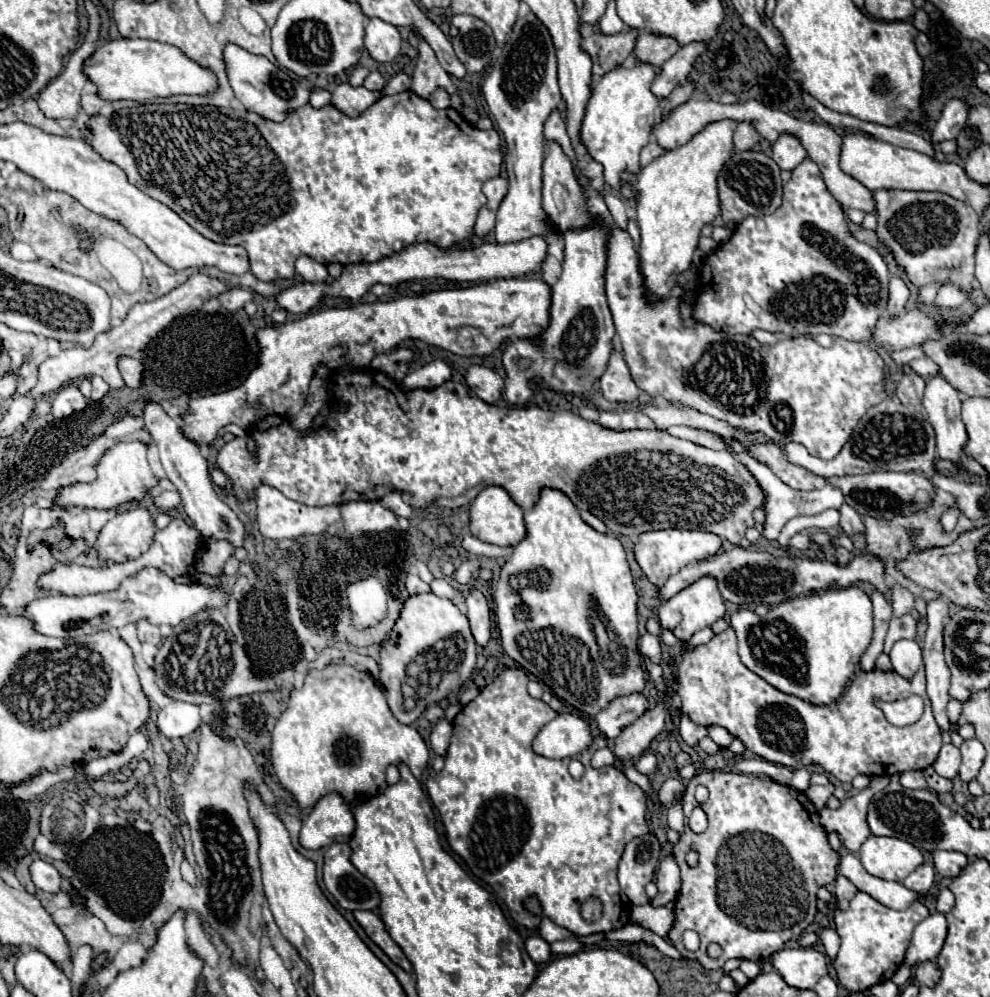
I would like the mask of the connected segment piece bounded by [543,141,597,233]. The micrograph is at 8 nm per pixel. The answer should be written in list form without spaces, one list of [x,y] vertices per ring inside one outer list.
[[[547,141],[547,147],[549,147],[549,153],[543,161],[543,209],[549,215],[551,223],[555,225],[555,229],[559,233],[563,233],[567,229],[581,229],[581,227],[595,223],[597,219],[587,213],[585,195],[581,191],[579,181],[573,175],[571,159],[563,153],[563,149],[557,141]]]

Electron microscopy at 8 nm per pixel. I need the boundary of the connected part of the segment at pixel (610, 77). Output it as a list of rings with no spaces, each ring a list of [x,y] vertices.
[[[635,59],[633,67],[617,65],[595,81],[593,97],[589,99],[581,127],[581,139],[591,157],[605,167],[605,181],[613,189],[621,185],[621,171],[639,171],[639,153],[649,143],[651,129],[661,115],[661,99],[651,91],[651,83],[659,75],[659,69],[657,65]]]

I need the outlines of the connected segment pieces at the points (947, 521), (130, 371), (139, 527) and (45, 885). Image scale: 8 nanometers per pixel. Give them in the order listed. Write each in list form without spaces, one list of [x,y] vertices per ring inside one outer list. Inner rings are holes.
[[[957,505],[947,507],[947,509],[943,511],[943,515],[941,515],[943,529],[945,529],[945,531],[953,531],[953,527],[955,527],[955,523],[957,523],[957,517],[959,517],[959,507],[957,507]]]
[[[127,355],[119,357],[119,373],[127,387],[137,389],[143,383],[143,369],[145,369],[145,365],[141,359],[127,357]]]
[[[135,507],[131,511],[113,517],[99,533],[97,551],[101,559],[113,559],[123,563],[143,555],[157,533],[151,513],[145,507]]]
[[[33,859],[29,873],[31,873],[31,881],[35,883],[37,889],[41,889],[45,893],[53,893],[53,895],[61,889],[61,875],[51,863],[47,863],[43,859]]]

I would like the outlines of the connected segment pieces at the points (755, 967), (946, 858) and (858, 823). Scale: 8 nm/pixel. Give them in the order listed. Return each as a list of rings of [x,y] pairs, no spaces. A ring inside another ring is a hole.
[[[743,959],[739,969],[745,973],[747,979],[755,979],[755,977],[765,969],[765,965],[763,965],[763,963],[755,963],[755,961],[745,961],[745,959]]]
[[[935,851],[933,853],[933,863],[935,863],[935,871],[941,877],[957,877],[965,865],[967,865],[967,857],[963,853],[957,851]]]
[[[871,779],[871,785],[863,791],[853,793],[847,797],[841,807],[837,809],[821,809],[821,825],[827,831],[837,831],[841,835],[843,845],[857,853],[861,843],[871,835],[871,829],[867,825],[867,807],[875,791],[881,791],[887,785],[887,779]]]

